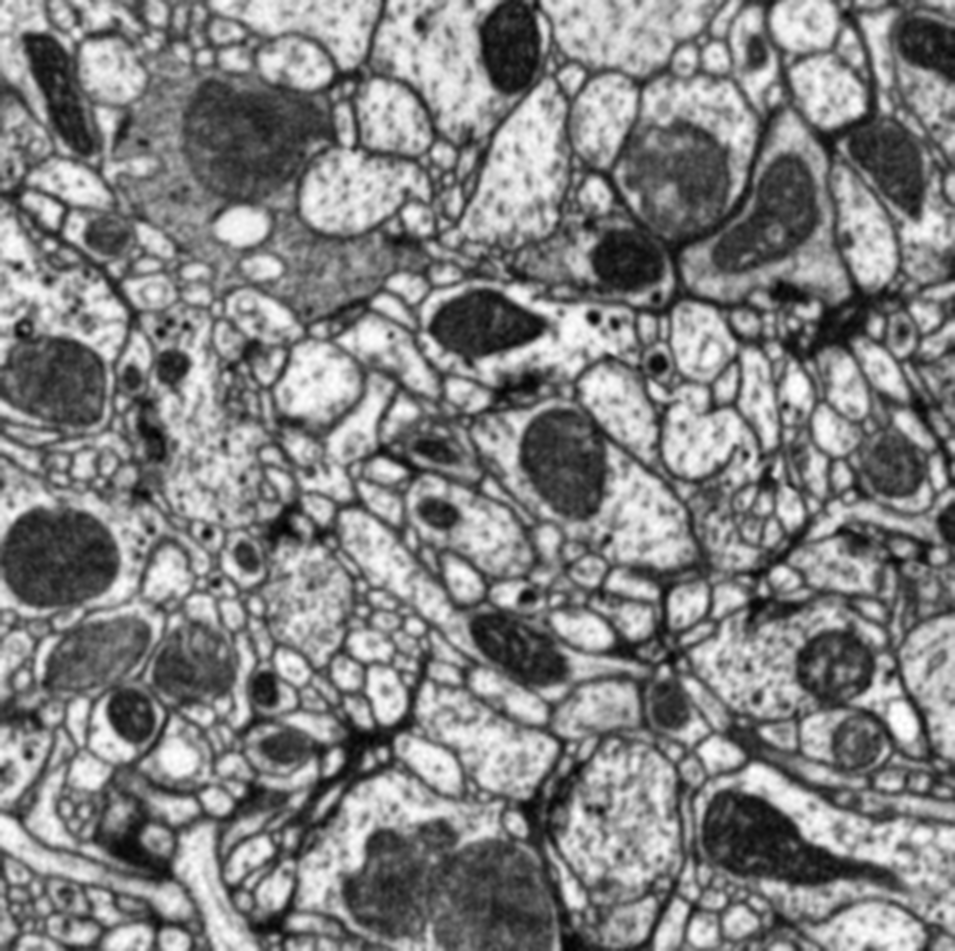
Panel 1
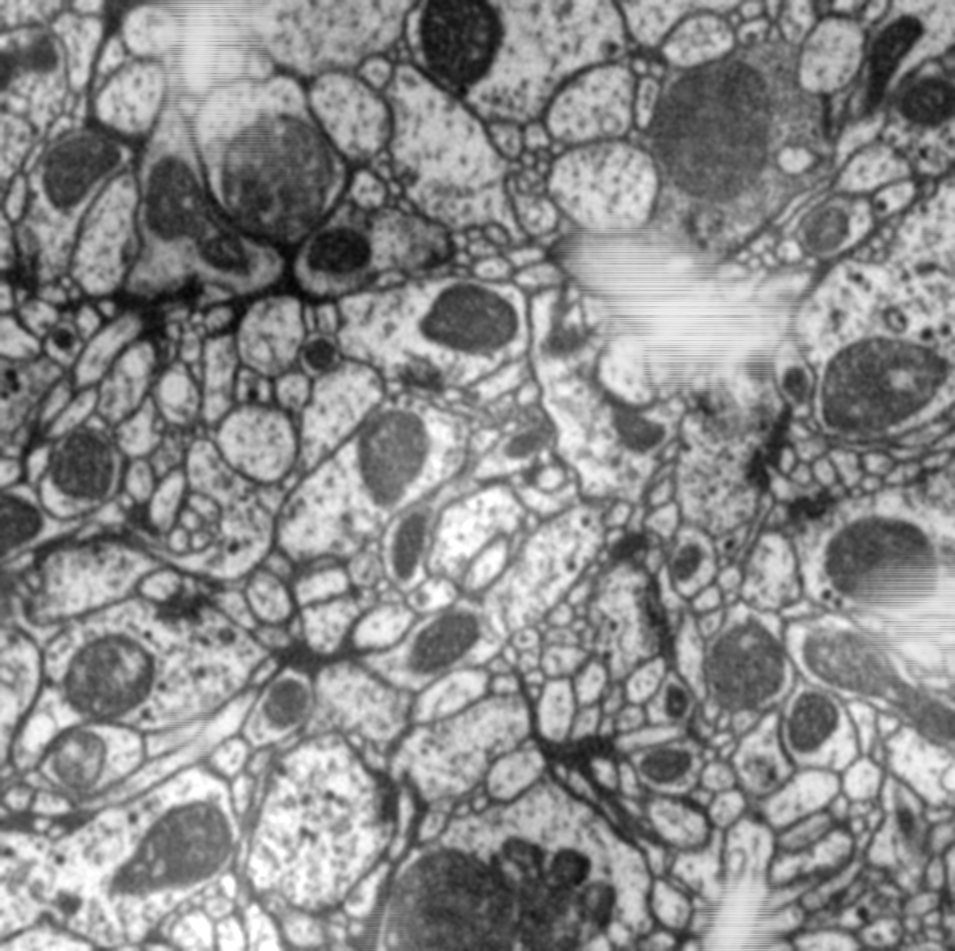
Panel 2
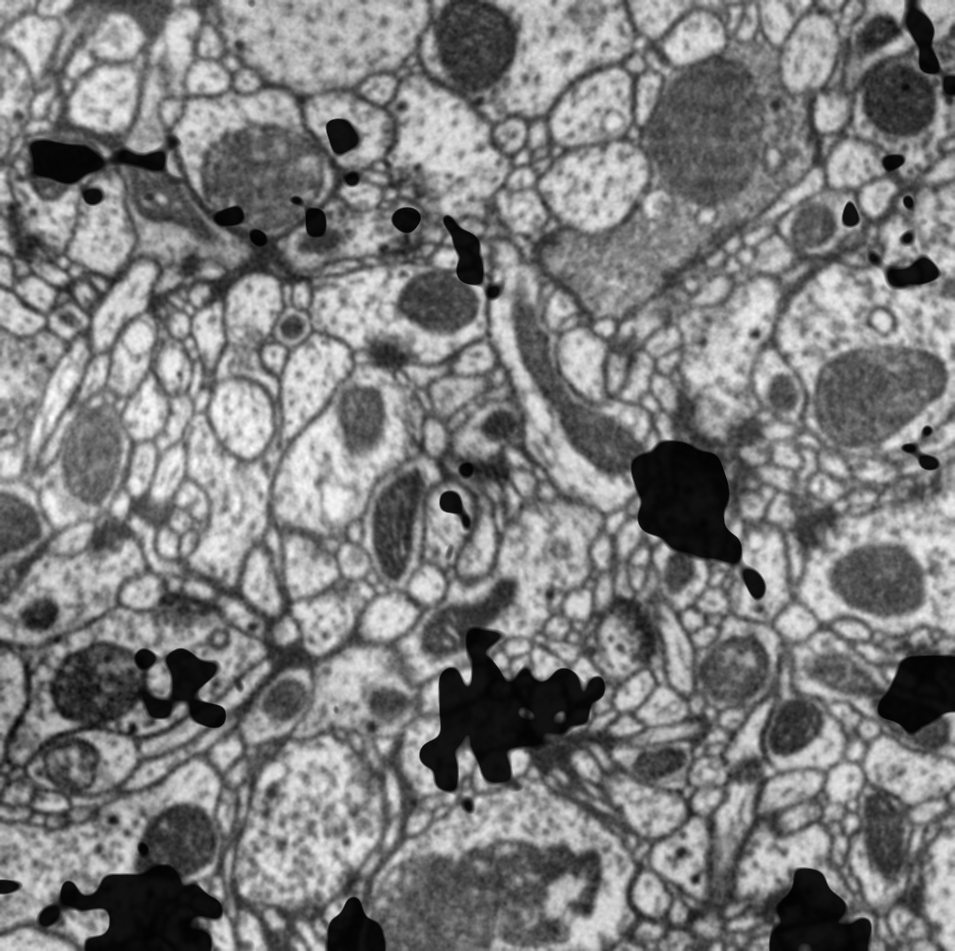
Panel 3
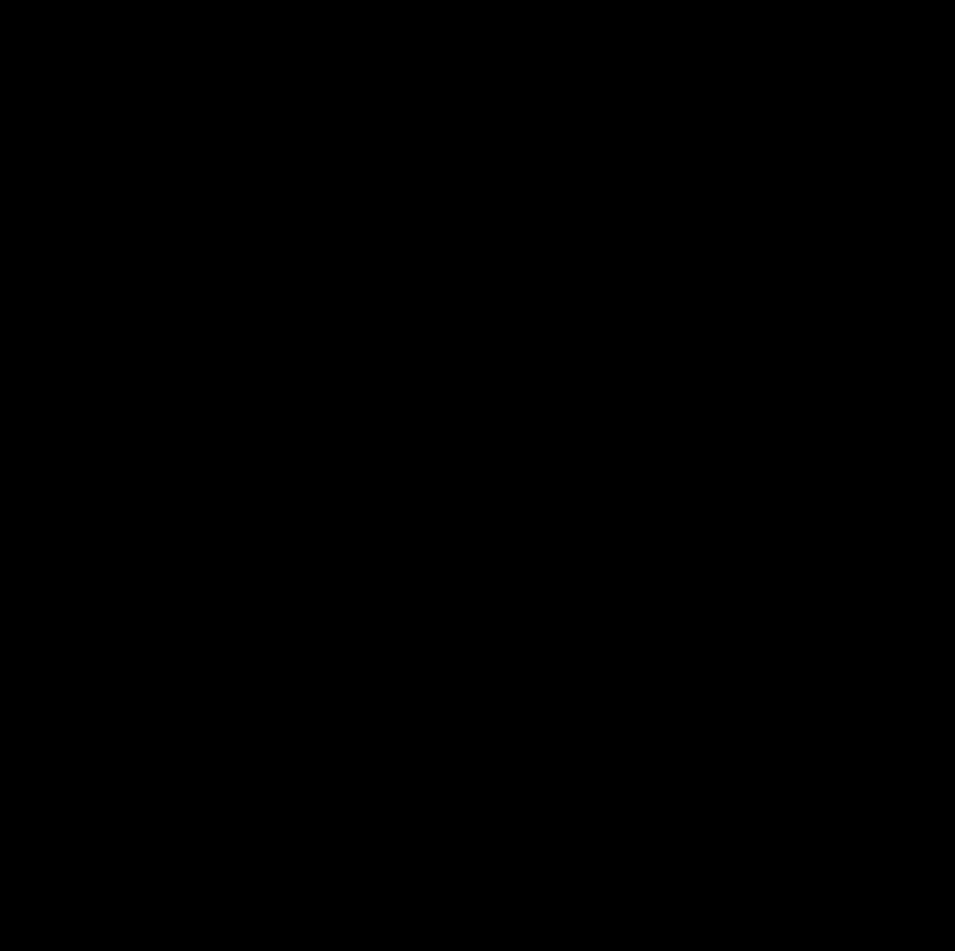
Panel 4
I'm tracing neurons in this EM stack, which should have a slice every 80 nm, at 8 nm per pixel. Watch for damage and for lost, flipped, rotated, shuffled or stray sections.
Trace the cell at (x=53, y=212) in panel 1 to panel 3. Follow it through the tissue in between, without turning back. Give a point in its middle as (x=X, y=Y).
(x=875, y=201)

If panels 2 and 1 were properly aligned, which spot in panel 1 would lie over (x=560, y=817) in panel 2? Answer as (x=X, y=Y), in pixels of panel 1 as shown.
(x=389, y=799)

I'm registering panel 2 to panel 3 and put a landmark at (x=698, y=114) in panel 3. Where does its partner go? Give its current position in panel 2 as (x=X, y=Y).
(x=703, y=114)

